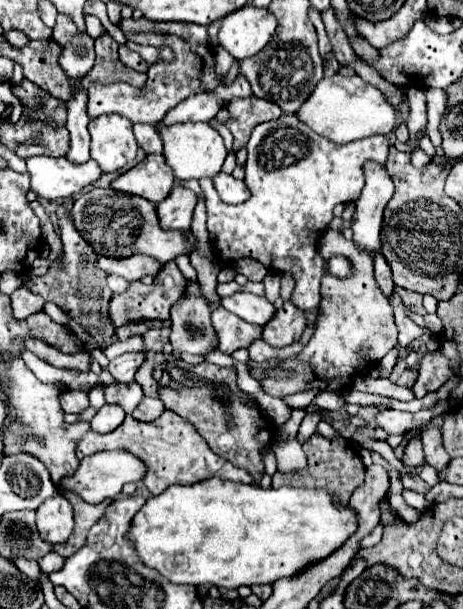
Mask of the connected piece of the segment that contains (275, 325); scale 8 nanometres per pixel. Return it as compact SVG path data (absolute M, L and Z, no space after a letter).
M290 301L284 303L282 309L276 311L274 321L264 325L262 339L272 347L288 347L296 343L306 329L306 315L296 309Z

